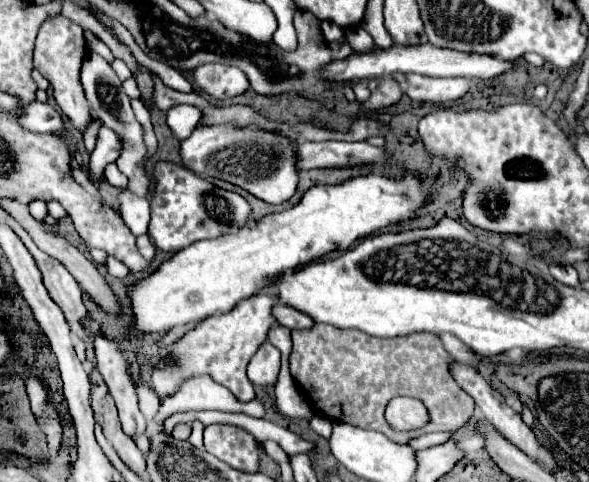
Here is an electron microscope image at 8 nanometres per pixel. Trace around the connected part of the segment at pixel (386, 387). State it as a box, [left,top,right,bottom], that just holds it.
[289,324,475,444]

